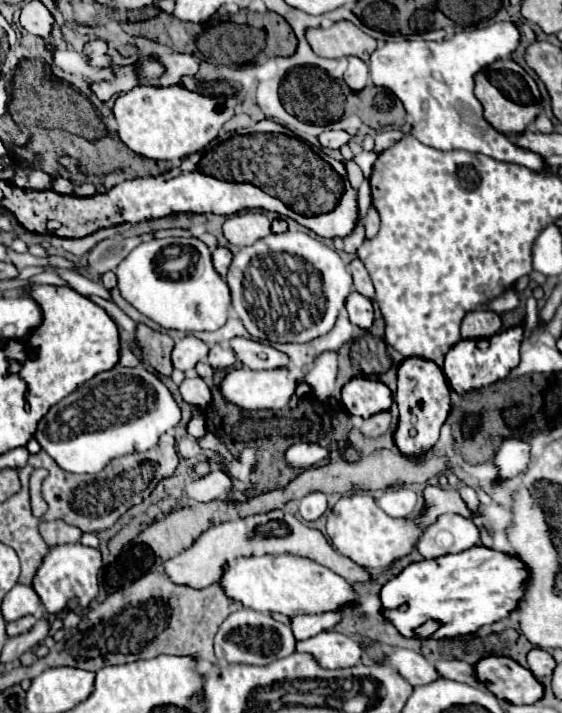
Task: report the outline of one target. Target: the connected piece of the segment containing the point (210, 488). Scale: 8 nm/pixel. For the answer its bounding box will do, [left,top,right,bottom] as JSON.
[185,471,233,501]

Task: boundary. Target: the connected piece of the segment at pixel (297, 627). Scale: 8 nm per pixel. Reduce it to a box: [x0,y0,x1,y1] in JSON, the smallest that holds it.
[291,611,341,641]

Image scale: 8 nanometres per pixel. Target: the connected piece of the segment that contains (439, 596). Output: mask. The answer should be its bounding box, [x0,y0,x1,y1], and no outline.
[381,545,529,639]

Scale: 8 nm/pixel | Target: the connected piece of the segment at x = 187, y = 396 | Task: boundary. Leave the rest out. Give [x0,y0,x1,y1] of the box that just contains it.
[179,377,211,411]

